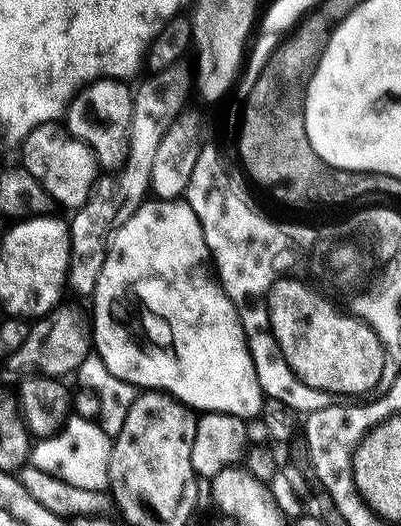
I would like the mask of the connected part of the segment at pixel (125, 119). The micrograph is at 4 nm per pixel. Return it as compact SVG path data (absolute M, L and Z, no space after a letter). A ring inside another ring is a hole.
M101 78L98 82L91 82L70 100L69 108L63 115L64 125L69 133L91 148L91 152L97 157L98 167L105 172L113 172L120 168L125 163L125 157L129 151L129 125L133 111L133 90L125 86L128 85L124 81L115 78Z

